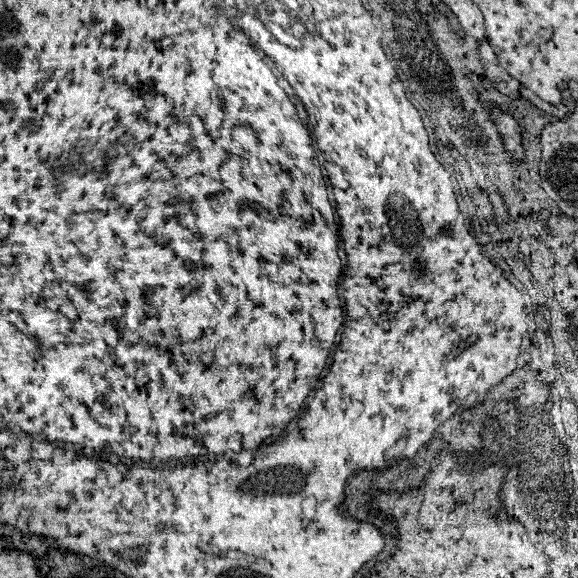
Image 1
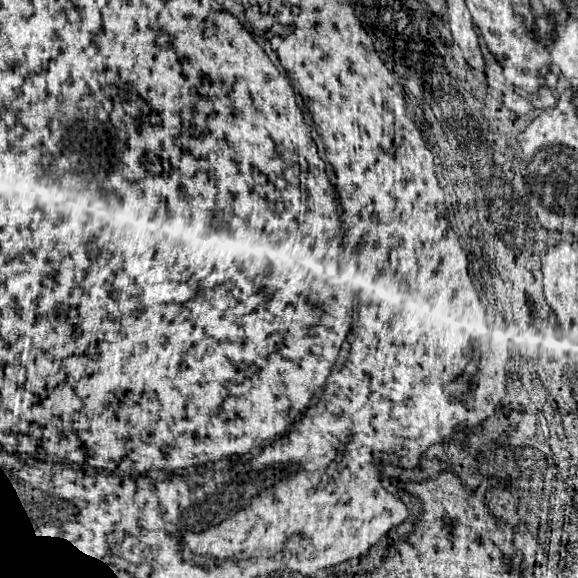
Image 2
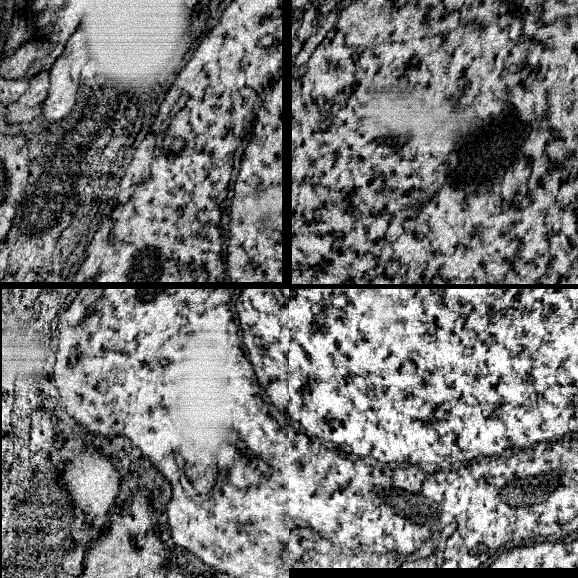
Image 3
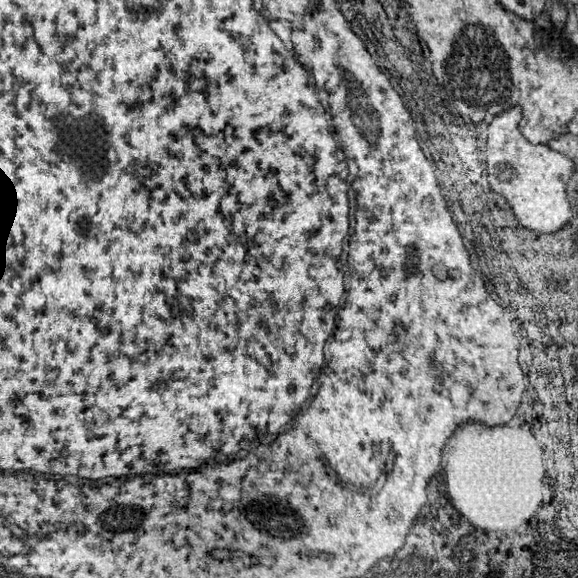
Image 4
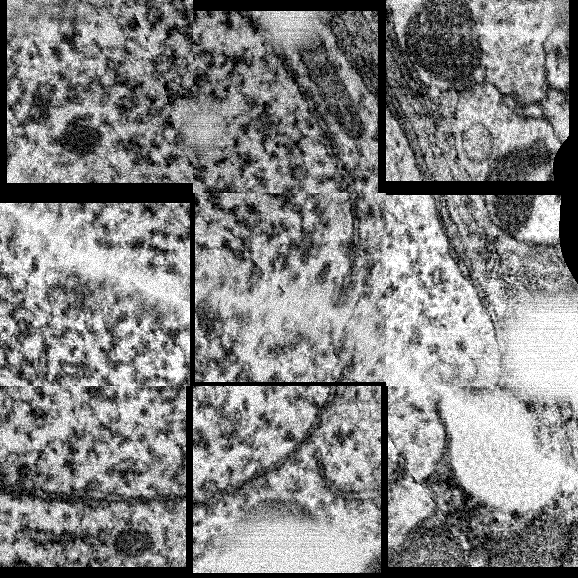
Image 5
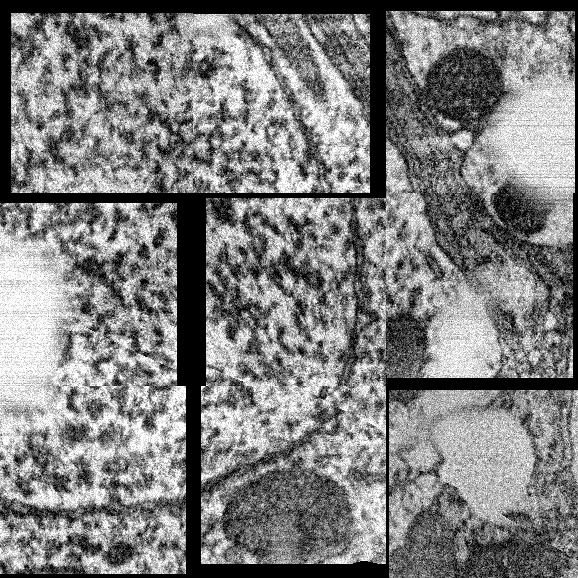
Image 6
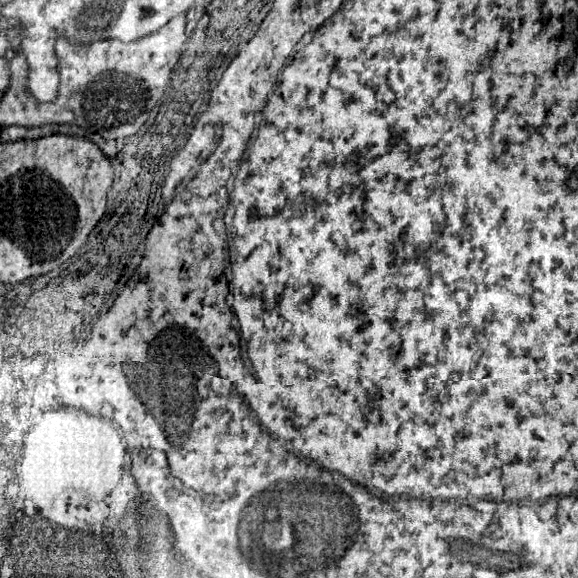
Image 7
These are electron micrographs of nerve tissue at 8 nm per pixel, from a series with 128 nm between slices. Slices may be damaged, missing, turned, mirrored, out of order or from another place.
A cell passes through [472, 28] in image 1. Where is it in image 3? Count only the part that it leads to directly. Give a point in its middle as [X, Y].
[64, 74]

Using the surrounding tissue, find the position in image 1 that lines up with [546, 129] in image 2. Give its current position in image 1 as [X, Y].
[566, 136]

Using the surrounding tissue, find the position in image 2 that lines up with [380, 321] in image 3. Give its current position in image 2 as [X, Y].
[191, 321]

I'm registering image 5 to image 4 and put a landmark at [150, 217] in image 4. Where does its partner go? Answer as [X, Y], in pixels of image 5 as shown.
[151, 234]

